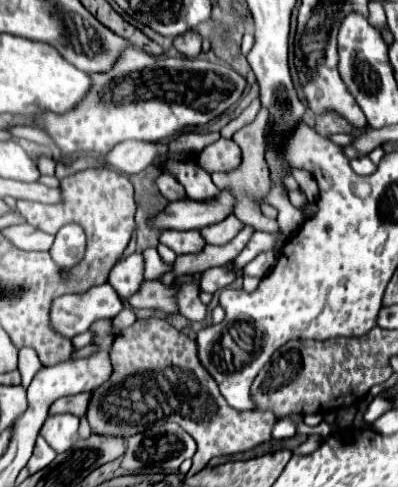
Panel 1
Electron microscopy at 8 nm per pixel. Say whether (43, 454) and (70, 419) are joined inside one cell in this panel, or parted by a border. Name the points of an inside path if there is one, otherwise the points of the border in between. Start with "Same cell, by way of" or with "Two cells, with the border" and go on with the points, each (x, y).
Two cells, with the border (39, 435), (42, 436), (42, 438), (44, 438), (46, 442), (48, 442), (48, 444), (57, 452), (57, 454)

